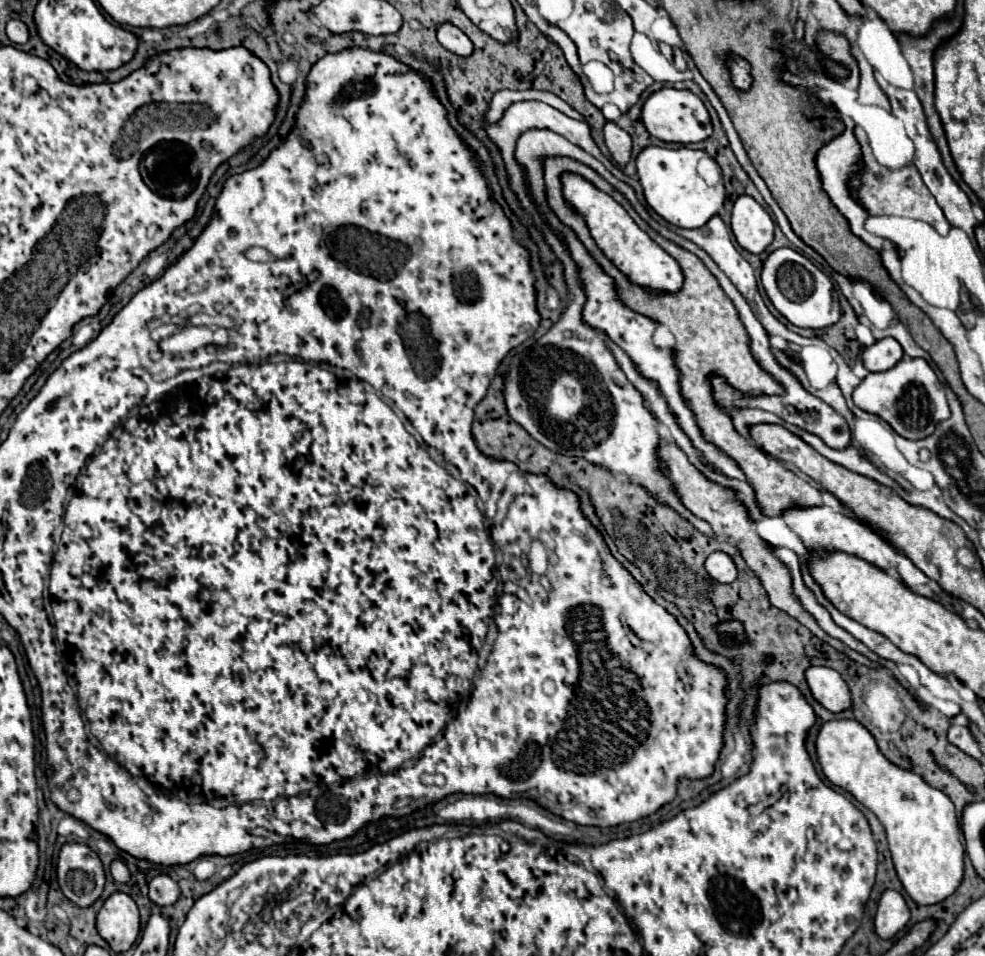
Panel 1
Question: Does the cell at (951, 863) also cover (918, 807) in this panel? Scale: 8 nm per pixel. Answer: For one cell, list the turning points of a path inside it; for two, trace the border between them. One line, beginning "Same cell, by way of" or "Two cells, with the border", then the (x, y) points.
Same cell, by way of (933, 836)

